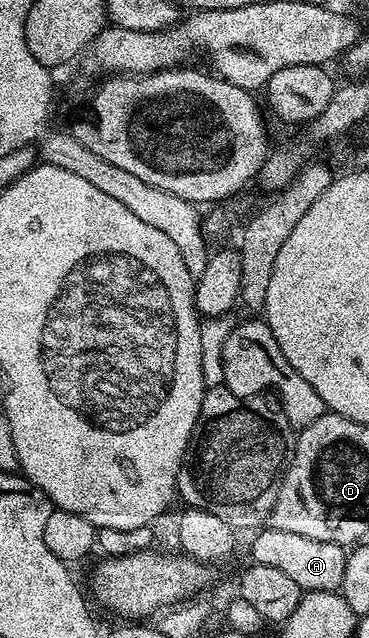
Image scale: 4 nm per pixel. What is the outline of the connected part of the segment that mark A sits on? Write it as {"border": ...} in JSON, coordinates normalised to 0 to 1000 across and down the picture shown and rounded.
{"border":[[[724,823],[699,834],[702,839],[680,851],[680,876],[707,886],[729,886],[729,892],[762,892],[824,929],[835,926],[919,926],[930,918],[935,904],[935,886],[940,884],[943,865],[916,851],[892,848],[848,848],[837,842],[816,842],[816,835],[772,835],[772,829]]]}

